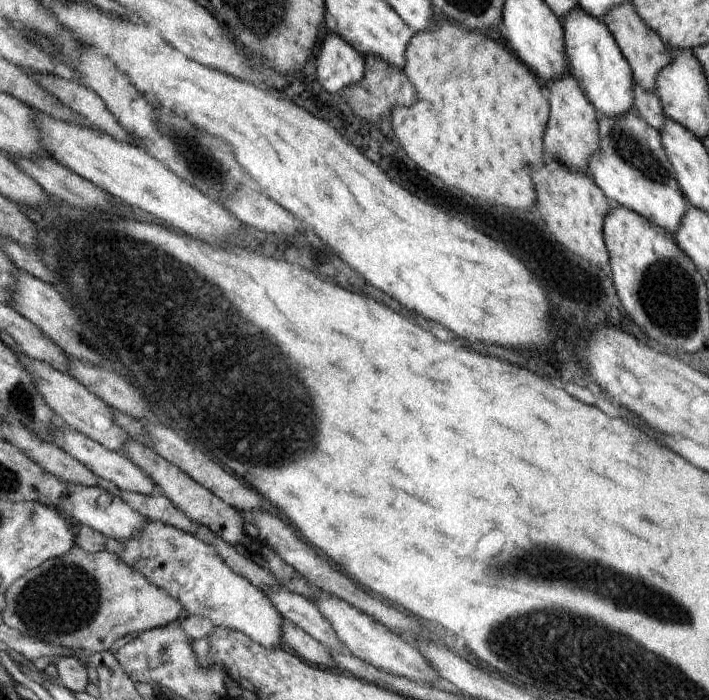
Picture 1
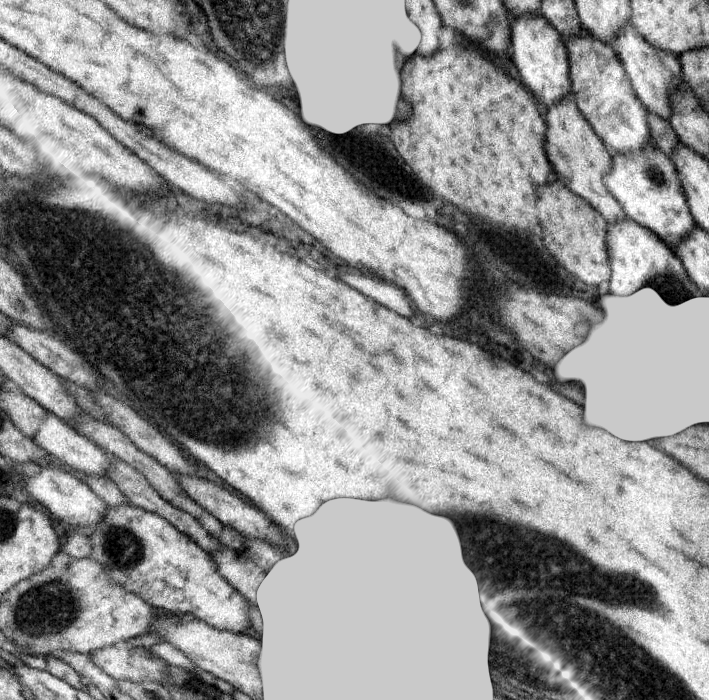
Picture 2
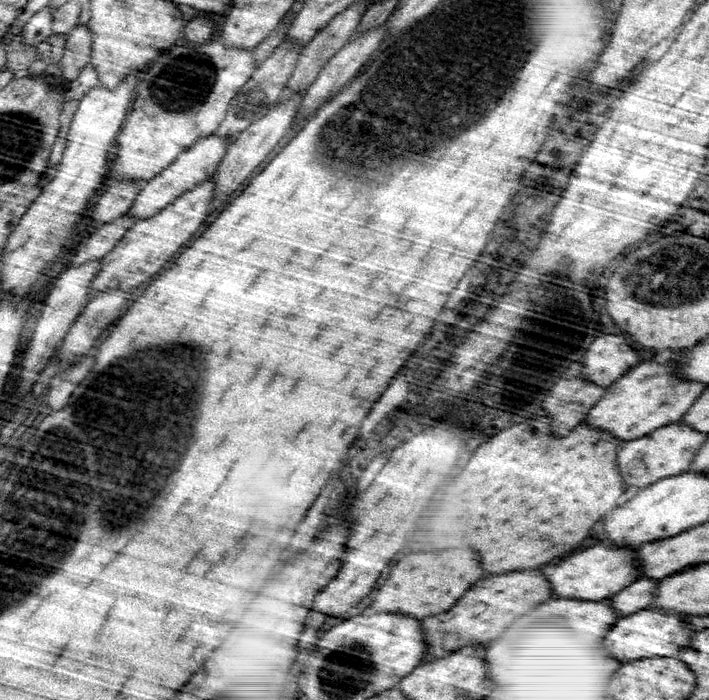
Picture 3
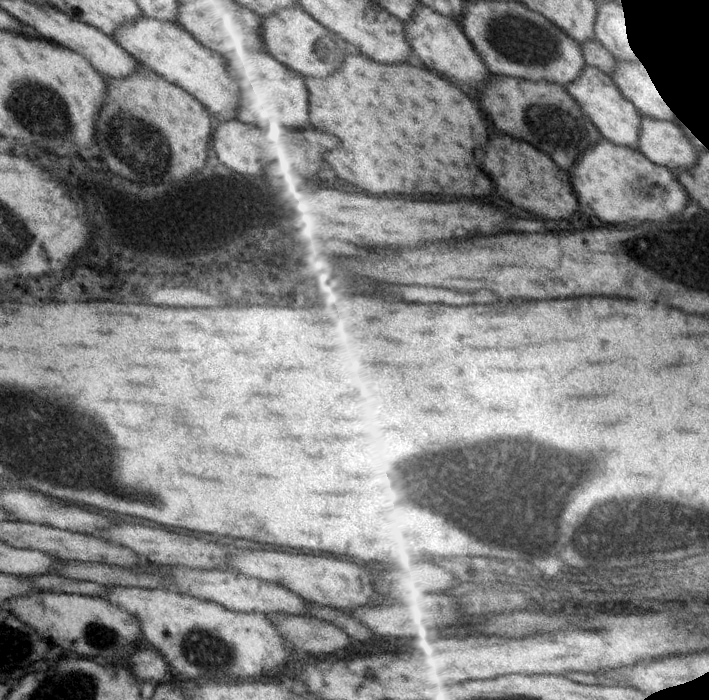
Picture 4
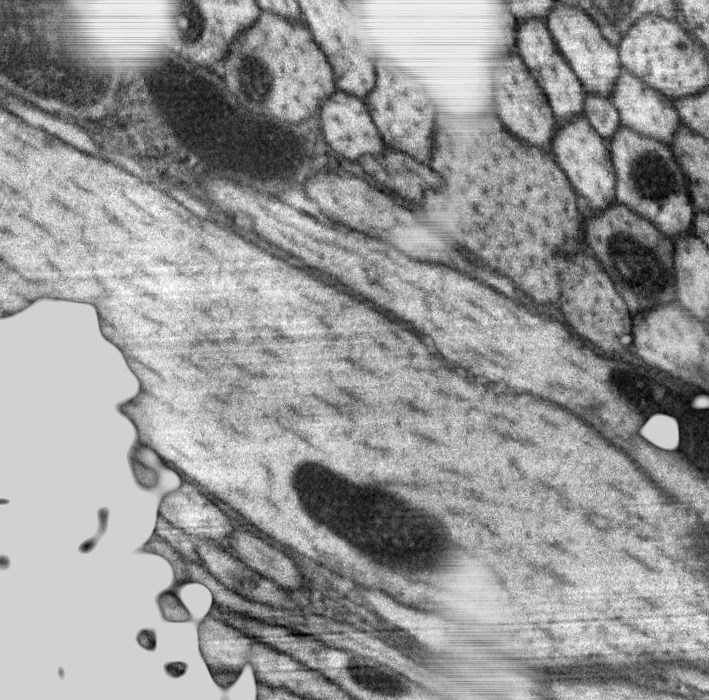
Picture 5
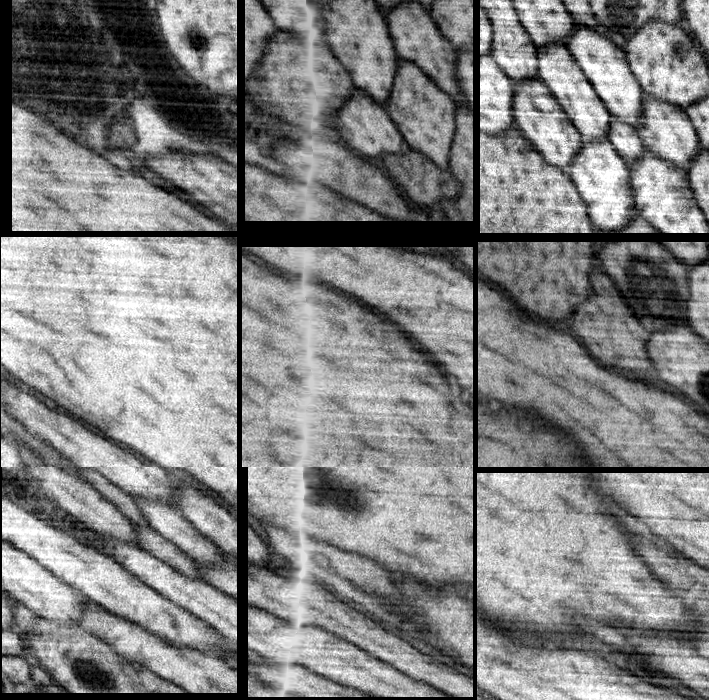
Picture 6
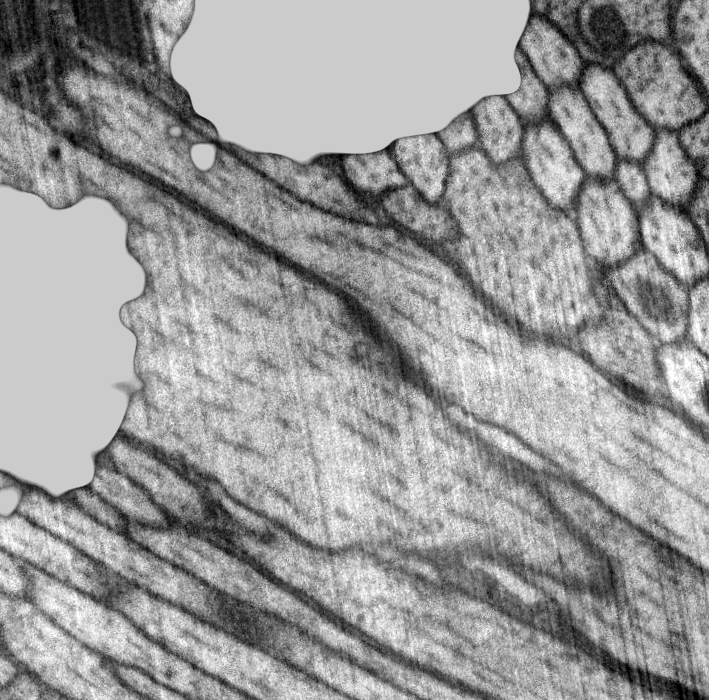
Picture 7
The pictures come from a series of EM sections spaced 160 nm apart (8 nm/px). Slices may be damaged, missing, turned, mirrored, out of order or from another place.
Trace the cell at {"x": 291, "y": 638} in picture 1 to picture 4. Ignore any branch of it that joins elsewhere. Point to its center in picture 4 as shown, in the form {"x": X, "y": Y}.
{"x": 306, "y": 634}

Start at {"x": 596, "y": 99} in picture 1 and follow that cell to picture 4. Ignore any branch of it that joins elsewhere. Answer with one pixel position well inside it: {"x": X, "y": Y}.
{"x": 512, "y": 39}

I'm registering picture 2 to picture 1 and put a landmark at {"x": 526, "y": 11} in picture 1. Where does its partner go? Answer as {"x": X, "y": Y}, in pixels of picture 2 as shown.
{"x": 522, "y": 7}

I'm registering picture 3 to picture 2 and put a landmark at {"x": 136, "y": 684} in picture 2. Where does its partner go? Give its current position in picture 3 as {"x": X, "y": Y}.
{"x": 47, "y": 98}

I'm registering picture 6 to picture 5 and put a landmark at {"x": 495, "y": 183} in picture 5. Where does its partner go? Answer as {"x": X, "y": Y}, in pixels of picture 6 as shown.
{"x": 502, "y": 176}

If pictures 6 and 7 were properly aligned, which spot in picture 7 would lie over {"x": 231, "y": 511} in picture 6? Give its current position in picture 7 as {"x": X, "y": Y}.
{"x": 230, "y": 513}

